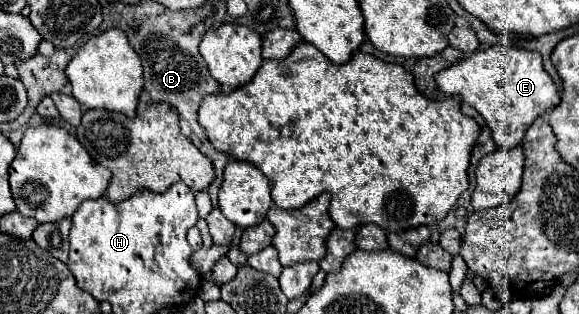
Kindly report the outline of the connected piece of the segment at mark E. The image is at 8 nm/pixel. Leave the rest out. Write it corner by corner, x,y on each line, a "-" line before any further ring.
483,47
457,61
457,65
437,73
437,87
443,93
459,95
463,103
477,109
501,149
513,149
521,143
535,117
553,109
561,97
553,79
543,69
541,53
521,47

